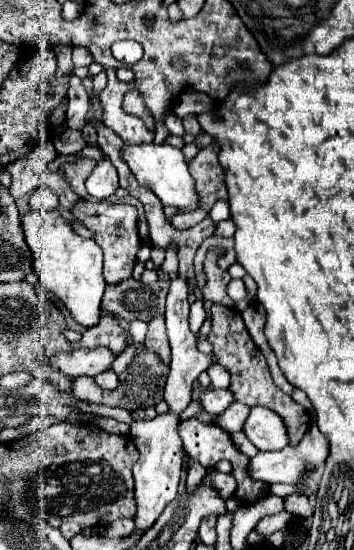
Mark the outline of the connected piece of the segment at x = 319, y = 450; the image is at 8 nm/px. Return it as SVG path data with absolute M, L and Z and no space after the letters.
M315 425L309 427L303 441L297 447L279 451L259 451L247 465L247 473L255 481L263 483L291 483L295 485L307 467L321 467L327 459L327 439Z

